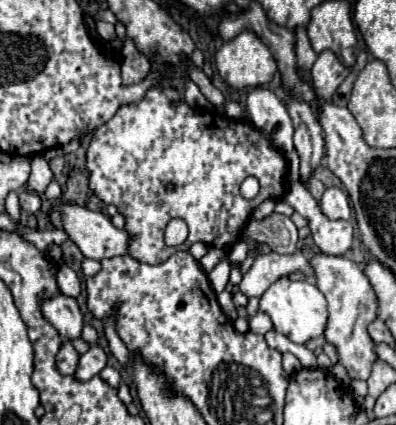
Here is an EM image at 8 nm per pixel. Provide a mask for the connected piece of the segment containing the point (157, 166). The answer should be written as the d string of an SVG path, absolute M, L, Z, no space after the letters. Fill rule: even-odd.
M152 87L144 99L136 105L122 105L116 115L94 131L94 137L86 155L86 169L90 171L92 191L106 203L118 207L126 217L126 229L132 235L128 255L156 265L166 261L176 251L186 251L192 243L204 241L210 247L230 249L238 235L242 233L252 211L266 199L280 199L284 195L284 155L270 145L270 141L244 121L232 121L220 117L218 111L196 111L186 105L184 95L176 89ZM254 175L260 181L260 193L254 199L244 199L240 195L240 183ZM174 183L174 191L166 191L166 185ZM180 217L186 221L190 233L188 239L178 247L168 247L164 243L164 227L170 219Z

